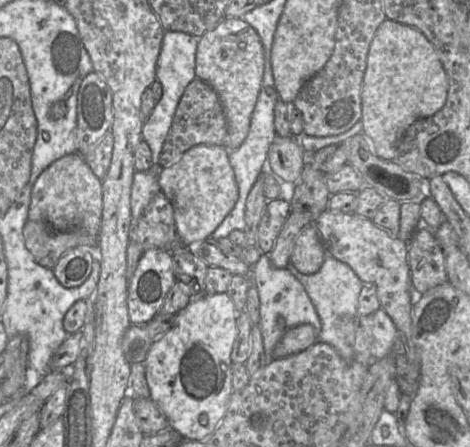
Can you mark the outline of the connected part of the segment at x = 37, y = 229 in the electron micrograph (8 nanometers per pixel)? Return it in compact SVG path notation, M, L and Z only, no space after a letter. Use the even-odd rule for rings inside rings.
M29 219L24 226L23 235L26 248L35 261L50 269L68 251L77 247L89 249L98 245L98 236L85 232L56 231L45 222Z

